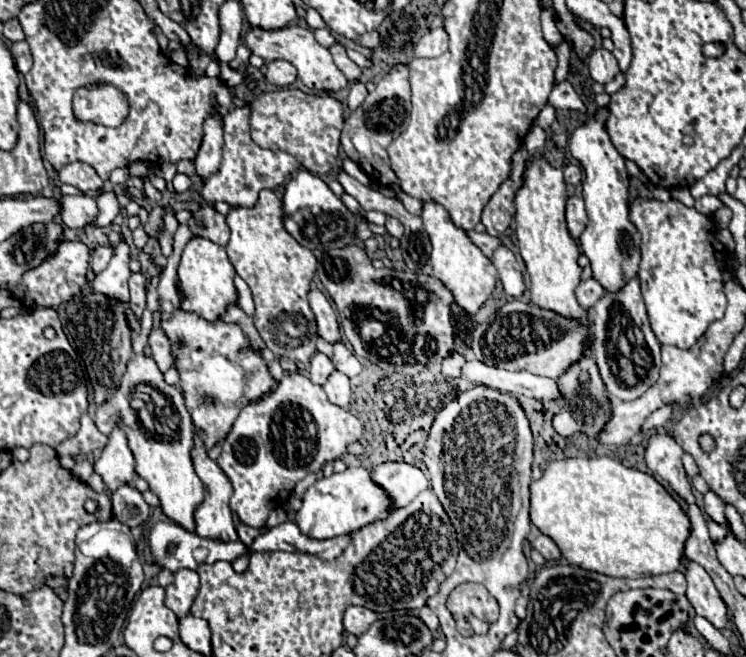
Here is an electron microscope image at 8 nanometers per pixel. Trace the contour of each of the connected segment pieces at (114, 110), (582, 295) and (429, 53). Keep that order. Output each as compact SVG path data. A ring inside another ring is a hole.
M90 83L74 93L74 113L82 121L120 127L128 117L128 99L110 83Z
M590 277L590 279L586 279L586 281L582 281L582 283L578 285L578 289L576 289L576 299L580 301L580 305L584 305L584 309L592 309L592 305L594 305L604 293L606 293L604 287L602 287L594 277Z
M444 27L426 33L414 47L416 57L440 57L448 51L448 33Z

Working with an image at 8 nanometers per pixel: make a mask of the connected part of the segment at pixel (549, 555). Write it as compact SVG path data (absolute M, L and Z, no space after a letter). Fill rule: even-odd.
M538 535L536 541L532 543L532 547L546 559L546 561L558 561L560 559L560 549L556 547L556 543L546 537L546 535Z

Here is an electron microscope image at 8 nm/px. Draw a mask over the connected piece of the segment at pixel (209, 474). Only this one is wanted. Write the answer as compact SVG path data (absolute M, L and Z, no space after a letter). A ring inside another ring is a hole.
M196 437L196 445L194 445L194 451L192 451L192 459L194 459L194 469L196 469L196 475L202 479L204 483L204 501L200 505L200 509L196 509L196 533L200 537L208 537L208 539L216 539L216 541L238 541L238 533L234 529L234 517L232 517L232 511L228 507L228 501L230 501L230 495L232 495L232 485L228 481L228 477L224 477L222 469L216 465L216 461L208 459L204 447L200 445L200 437Z

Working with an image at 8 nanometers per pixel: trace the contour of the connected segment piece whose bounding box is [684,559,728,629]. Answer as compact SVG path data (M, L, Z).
M684 559L684 575L688 581L688 589L686 589L686 597L692 603L694 611L708 619L716 629L722 629L728 621L728 607L722 601L718 589L714 587L710 575L704 571L702 565L698 565L696 561Z

